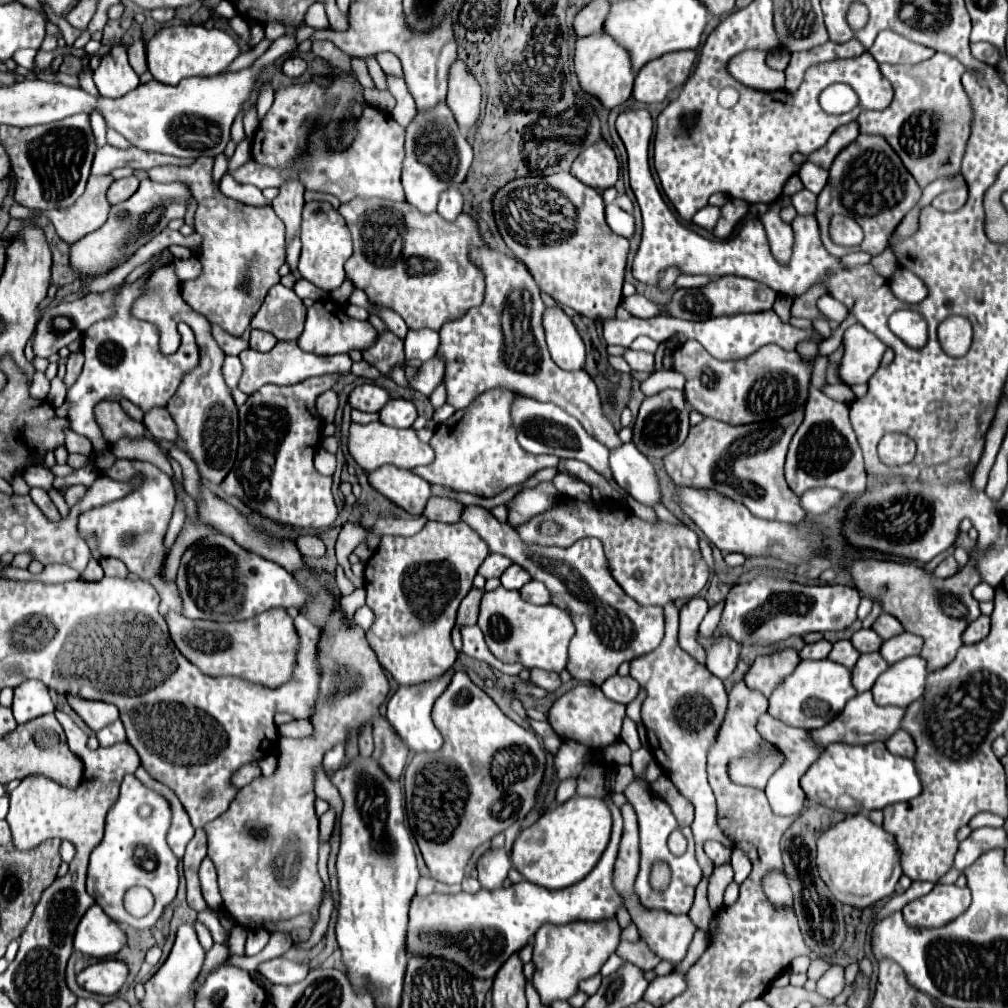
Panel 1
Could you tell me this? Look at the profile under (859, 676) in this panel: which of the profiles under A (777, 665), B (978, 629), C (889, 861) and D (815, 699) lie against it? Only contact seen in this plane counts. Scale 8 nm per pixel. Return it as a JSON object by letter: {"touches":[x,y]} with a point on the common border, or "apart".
{"A":"apart","B":"apart","C":"apart","D":{"touches":[851,683]}}

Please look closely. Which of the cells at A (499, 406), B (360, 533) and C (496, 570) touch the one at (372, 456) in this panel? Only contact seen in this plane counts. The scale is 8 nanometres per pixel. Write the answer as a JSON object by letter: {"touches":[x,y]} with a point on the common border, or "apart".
{"A":{"touches":[431,461]},"B":"apart","C":"apart"}

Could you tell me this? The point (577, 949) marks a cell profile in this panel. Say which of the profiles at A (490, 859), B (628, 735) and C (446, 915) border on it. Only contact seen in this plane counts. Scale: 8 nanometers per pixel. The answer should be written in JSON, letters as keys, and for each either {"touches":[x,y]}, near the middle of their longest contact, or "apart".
{"A":"apart","B":"apart","C":{"touches":[568,922]}}

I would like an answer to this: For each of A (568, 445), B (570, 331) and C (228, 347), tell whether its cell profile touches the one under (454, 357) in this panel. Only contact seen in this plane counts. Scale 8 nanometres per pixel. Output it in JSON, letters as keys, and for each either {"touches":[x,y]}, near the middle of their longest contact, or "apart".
{"A":{"touches":[570,415]},"B":{"touches":[548,348]},"C":"apart"}

